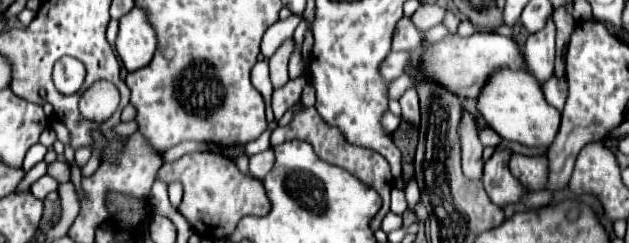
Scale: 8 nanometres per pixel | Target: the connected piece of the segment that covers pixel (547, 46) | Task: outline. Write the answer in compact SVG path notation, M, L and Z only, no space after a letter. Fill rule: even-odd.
M547 17L547 23L541 31L529 35L525 47L525 65L529 73L537 77L537 81L547 81L553 75L553 59L555 59L555 23L553 17Z

